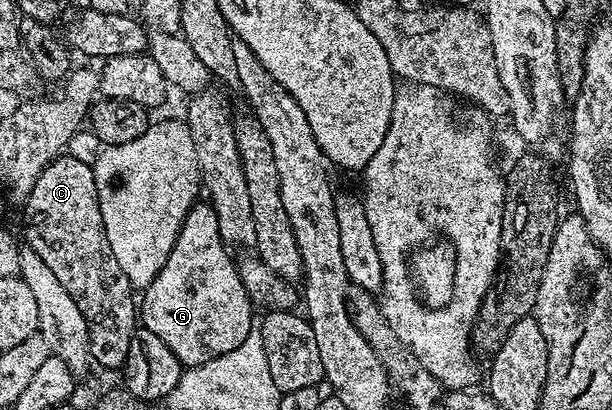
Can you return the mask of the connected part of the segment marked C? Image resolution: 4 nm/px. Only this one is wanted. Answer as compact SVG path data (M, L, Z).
M69 156L56 157L41 172L35 187L25 198L24 244L51 267L55 279L59 279L67 295L75 299L79 311L83 311L92 364L120 370L127 359L127 347L131 347L131 334L139 321L135 297L133 301L135 290L127 275L123 275L115 255L111 255L92 164Z

